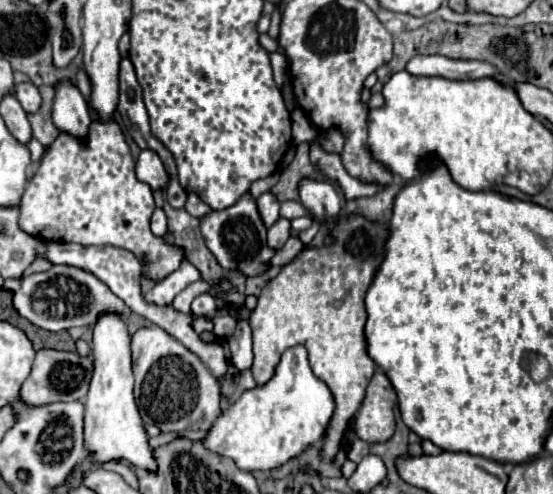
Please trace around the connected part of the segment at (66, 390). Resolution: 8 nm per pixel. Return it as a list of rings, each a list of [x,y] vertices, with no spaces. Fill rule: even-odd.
[[[40,350],[36,354],[34,366],[26,382],[22,384],[22,400],[40,406],[40,404],[50,404],[50,402],[72,402],[72,400],[82,400],[88,392],[88,382],[90,382],[90,372],[94,370],[92,358],[72,354],[72,352],[60,352],[60,350]],[[56,352],[56,354],[48,354]]]

